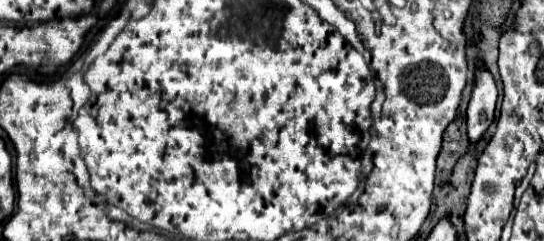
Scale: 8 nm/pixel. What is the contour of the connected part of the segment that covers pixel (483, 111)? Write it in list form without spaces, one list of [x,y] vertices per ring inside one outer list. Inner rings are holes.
[[[478,61],[476,87],[474,87],[474,93],[472,93],[472,99],[468,105],[468,139],[470,139],[470,143],[478,143],[482,139],[482,135],[486,133],[486,129],[490,127],[490,123],[494,119],[496,99],[498,99],[496,83],[494,83],[492,75],[488,73],[488,69],[484,67],[484,63]]]

